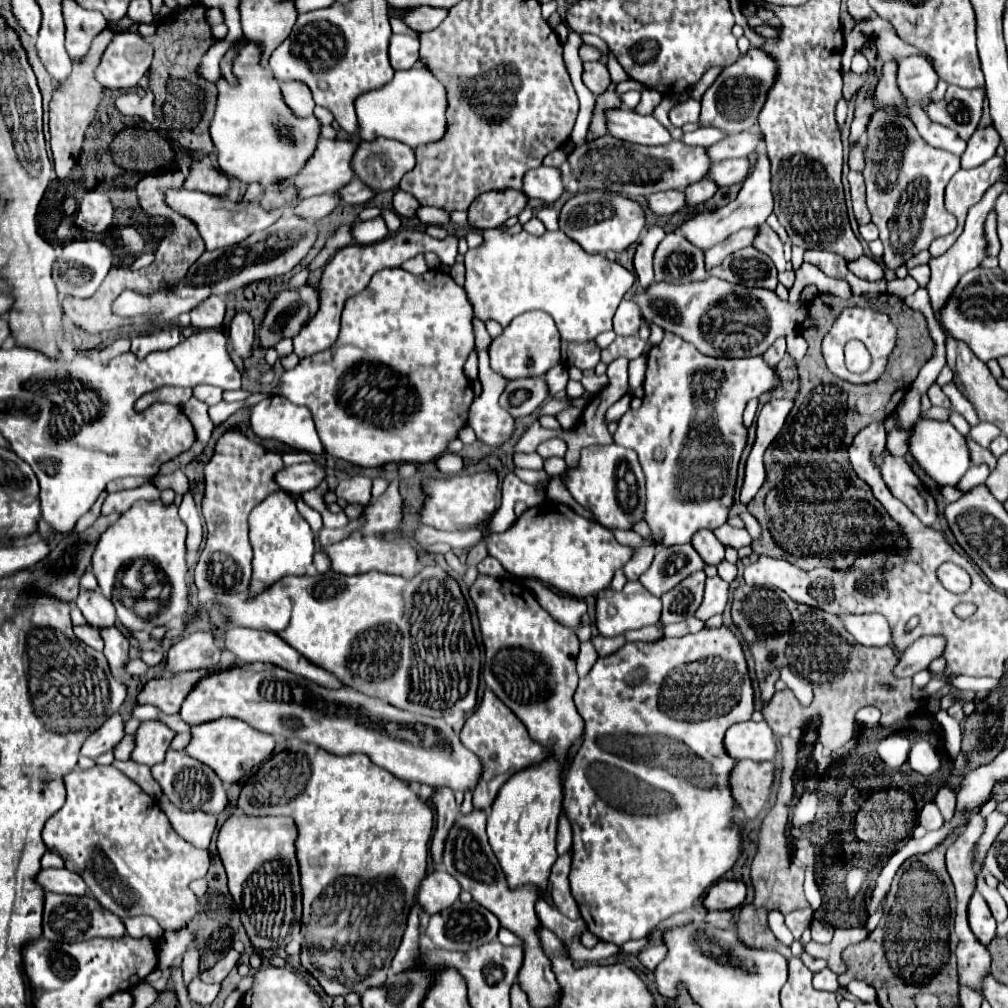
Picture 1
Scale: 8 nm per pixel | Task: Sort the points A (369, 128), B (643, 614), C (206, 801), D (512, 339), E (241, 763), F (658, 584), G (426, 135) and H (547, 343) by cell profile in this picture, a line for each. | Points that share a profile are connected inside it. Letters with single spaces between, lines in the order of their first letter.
A G
B
C
D H
E
F

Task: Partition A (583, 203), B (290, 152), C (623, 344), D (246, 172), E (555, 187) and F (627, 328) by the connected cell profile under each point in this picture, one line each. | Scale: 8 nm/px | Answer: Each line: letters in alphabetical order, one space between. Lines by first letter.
A
B D
C
E
F

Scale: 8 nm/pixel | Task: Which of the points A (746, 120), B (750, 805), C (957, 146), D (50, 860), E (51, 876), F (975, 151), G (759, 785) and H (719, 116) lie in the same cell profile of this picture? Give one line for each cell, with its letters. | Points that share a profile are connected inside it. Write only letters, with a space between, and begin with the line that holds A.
A H
B G
C
D
E
F

